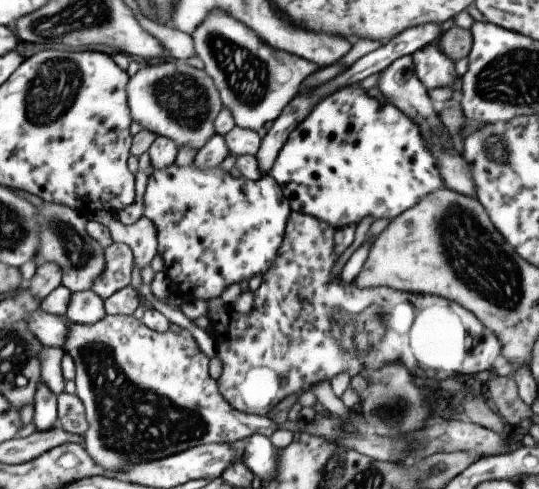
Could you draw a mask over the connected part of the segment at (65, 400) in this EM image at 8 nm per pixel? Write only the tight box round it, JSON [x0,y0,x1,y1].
[56,392,87,436]

